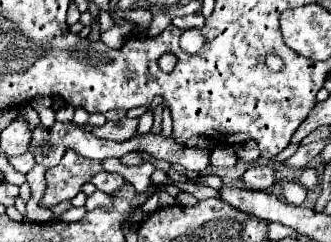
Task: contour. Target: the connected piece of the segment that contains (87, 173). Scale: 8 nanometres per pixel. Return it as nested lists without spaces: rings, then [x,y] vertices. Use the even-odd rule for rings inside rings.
[[[68,149],[62,157],[62,161],[48,169],[46,171],[46,191],[44,191],[44,197],[40,199],[40,207],[44,209],[52,209],[54,205],[66,201],[66,199],[74,199],[80,191],[82,191],[82,185],[86,181],[90,181],[98,171],[102,171],[102,161],[92,161],[92,159],[86,159],[86,157],[80,157],[74,149]]]

